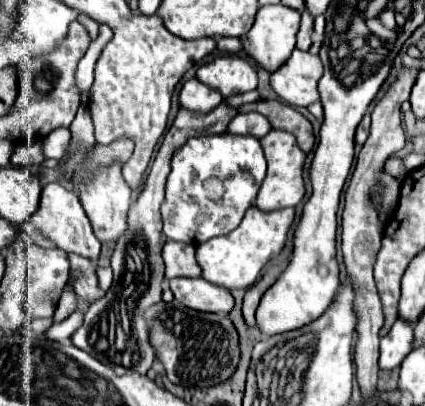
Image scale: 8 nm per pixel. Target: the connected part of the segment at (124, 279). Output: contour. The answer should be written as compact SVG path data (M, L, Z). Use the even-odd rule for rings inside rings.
M220 103L214 111L210 111L208 115L198 115L198 113L188 113L184 109L178 111L172 127L168 129L158 153L156 153L156 159L152 163L152 169L150 169L150 175L146 177L144 185L142 185L142 193L138 195L138 199L132 203L130 211L128 211L128 229L124 231L124 237L120 237L120 241L116 241L116 247L114 247L114 253L112 253L112 269L114 269L114 283L112 287L108 289L108 293L96 301L94 305L90 305L90 309L86 311L84 315L84 325L72 335L72 343L90 353L92 357L96 357L98 361L104 361L104 365L108 365L110 369L114 369L116 373L124 375L124 369L134 369L138 371L140 375L146 375L146 371L150 369L152 361L156 359L156 351L152 349L150 341L148 341L148 327L146 327L146 321L144 321L144 311L158 303L162 299L162 287L160 283L164 281L164 263L162 263L162 247L166 243L166 237L162 233L162 217L160 217L160 205L164 201L164 185L166 185L166 177L168 177L168 171L170 171L170 161L174 157L174 153L190 139L190 137L202 137L202 135L218 135L218 133L224 133L230 119L236 115L236 109L230 109L226 103ZM120 333L126 335L126 347L120 349L118 345L118 339L120 339Z

